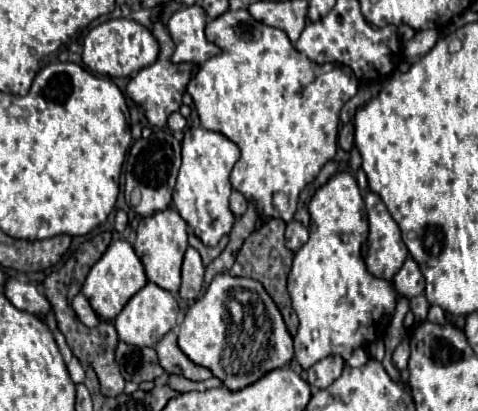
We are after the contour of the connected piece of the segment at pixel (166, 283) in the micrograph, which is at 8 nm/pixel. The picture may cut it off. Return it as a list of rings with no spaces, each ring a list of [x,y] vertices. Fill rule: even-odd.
[[[167,208],[143,218],[135,230],[133,248],[145,266],[147,280],[175,294],[181,284],[181,262],[187,250],[187,222],[183,222],[181,214],[173,208]]]

